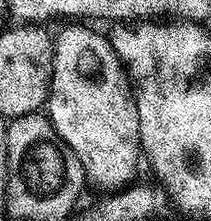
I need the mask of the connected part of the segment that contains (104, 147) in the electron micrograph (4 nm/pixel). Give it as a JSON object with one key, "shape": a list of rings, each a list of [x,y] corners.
{"shape":[[[67,23],[63,30],[58,34],[54,34],[55,54],[53,55],[53,71],[51,72],[51,91],[47,95],[47,103],[45,106],[46,116],[51,118],[53,127],[57,131],[57,135],[61,135],[61,139],[65,139],[65,143],[69,143],[69,147],[73,151],[73,155],[77,155],[77,159],[81,159],[84,171],[87,172],[88,178],[92,182],[96,181],[99,185],[104,185],[107,191],[118,191],[136,180],[135,172],[139,169],[139,161],[141,165],[141,146],[139,143],[139,116],[137,115],[138,100],[133,96],[133,81],[129,76],[128,70],[123,64],[123,60],[115,54],[115,48],[111,45],[110,40],[106,36],[103,37],[95,29],[86,29],[83,23]]]}

